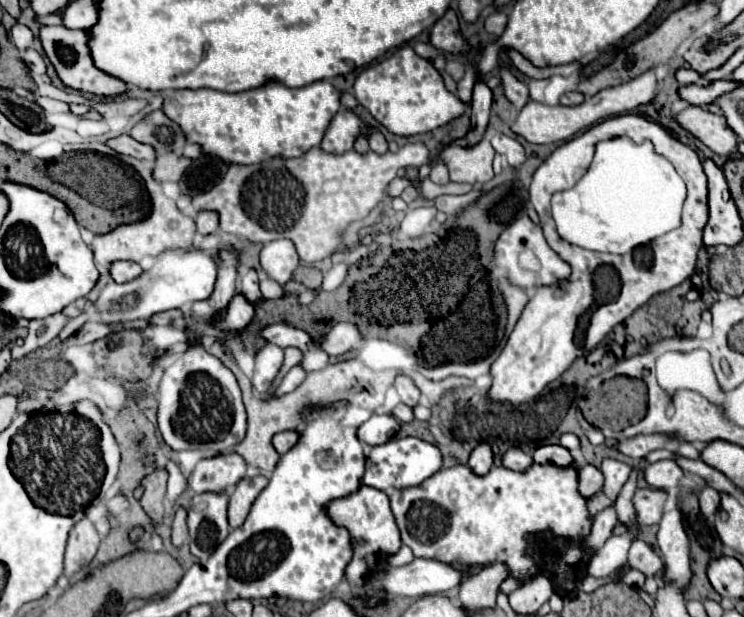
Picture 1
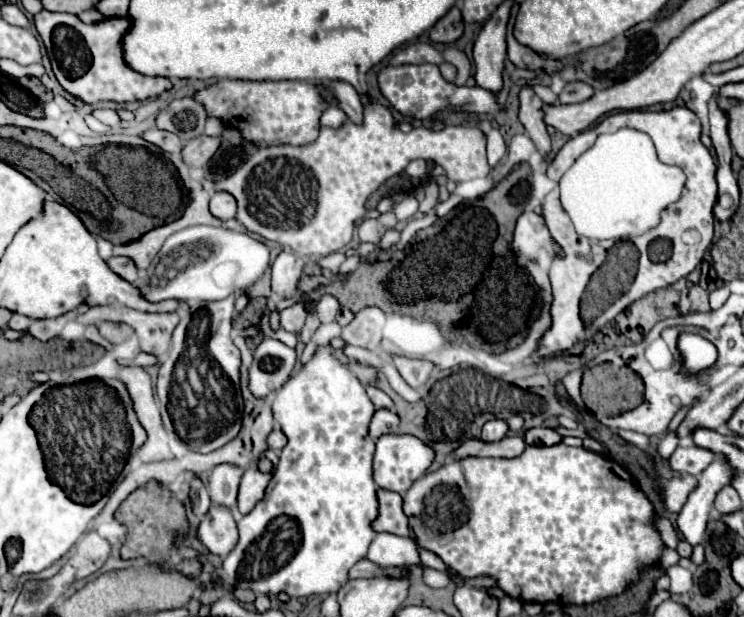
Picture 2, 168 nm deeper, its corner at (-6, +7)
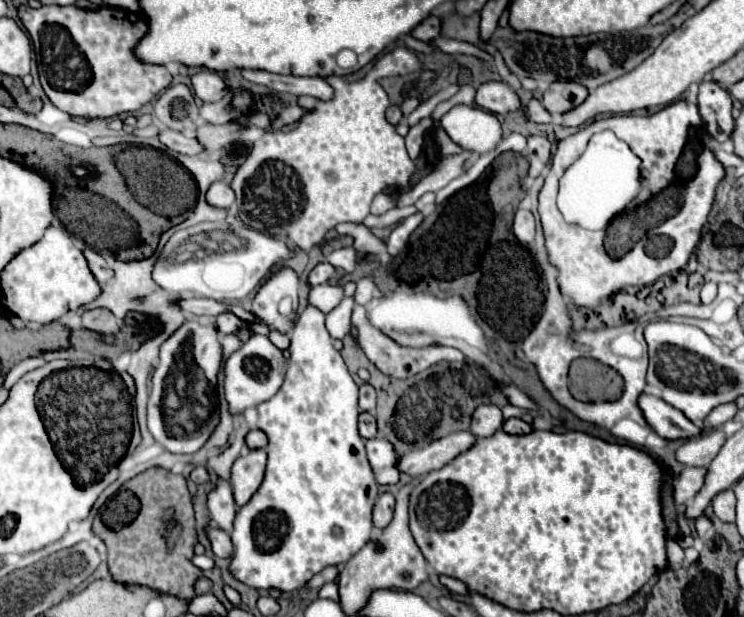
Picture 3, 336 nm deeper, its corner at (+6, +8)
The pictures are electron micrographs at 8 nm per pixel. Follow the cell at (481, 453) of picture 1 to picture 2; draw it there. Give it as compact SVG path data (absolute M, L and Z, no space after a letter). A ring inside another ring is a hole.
M490 420L490 422L484 424L480 440L484 440L484 442L498 442L498 440L502 440L506 436L506 432L508 432L508 424L506 422Z

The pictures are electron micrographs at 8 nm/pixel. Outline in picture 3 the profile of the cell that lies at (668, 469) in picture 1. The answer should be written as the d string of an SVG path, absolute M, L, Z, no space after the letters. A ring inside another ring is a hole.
M722 431L704 433L704 437L694 437L686 441L678 451L676 459L682 465L694 465L694 467L706 467L720 451L720 445L724 445L726 435Z

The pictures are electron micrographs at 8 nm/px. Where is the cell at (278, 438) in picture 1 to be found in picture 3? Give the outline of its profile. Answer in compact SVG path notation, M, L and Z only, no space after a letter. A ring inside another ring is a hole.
M252 429L248 435L246 435L246 445L250 449L264 449L268 445L268 437L266 433L262 433L260 429Z

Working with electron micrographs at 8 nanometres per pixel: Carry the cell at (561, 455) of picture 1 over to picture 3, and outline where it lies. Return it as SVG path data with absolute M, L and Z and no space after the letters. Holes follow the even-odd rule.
M512 417L512 419L506 419L506 421L504 421L502 429L504 429L506 433L510 433L510 435L524 435L524 433L530 433L530 431L532 431L532 425L526 423L526 421L522 421L522 419Z

